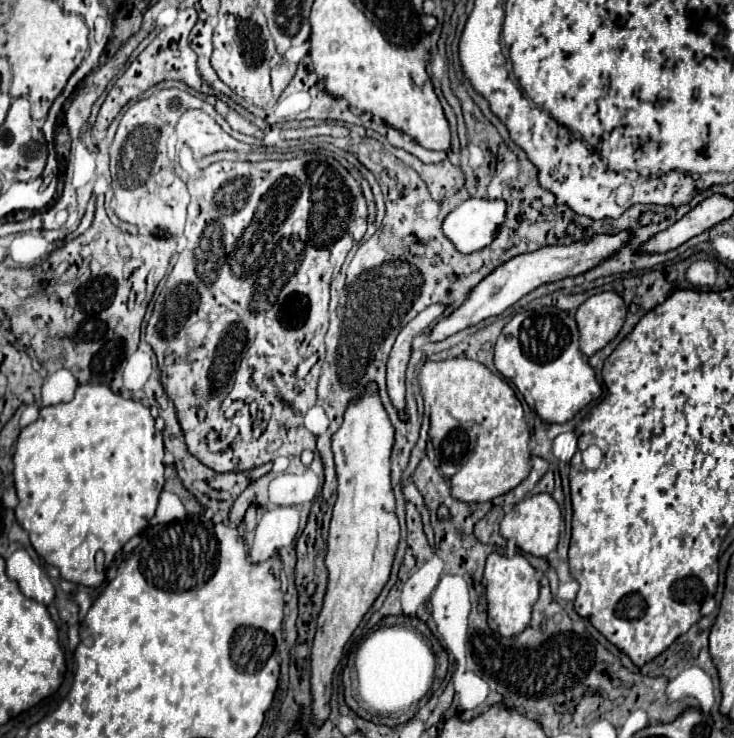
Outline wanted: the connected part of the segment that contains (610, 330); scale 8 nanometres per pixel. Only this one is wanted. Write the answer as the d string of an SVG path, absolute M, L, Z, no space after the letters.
M601 292L585 300L577 310L577 326L581 334L581 350L593 356L605 348L621 330L627 306L617 292Z

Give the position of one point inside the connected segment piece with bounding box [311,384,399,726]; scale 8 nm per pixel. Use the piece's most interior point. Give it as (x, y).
(363, 536)

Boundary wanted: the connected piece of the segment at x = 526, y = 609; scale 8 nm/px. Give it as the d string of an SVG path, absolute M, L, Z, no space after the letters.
M489 554L485 564L485 588L487 588L487 624L491 630L501 636L517 636L521 634L531 620L531 608L539 598L539 580L535 576L535 568L527 562L523 554L513 558Z

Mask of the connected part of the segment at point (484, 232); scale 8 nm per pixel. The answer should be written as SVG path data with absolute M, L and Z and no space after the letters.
M469 198L447 214L447 218L443 220L443 234L461 254L469 254L489 246L497 236L503 220L503 200Z

